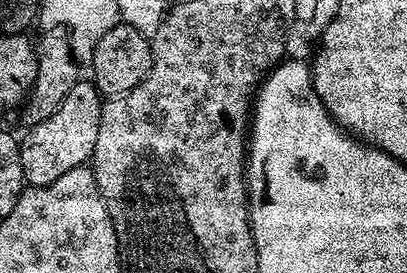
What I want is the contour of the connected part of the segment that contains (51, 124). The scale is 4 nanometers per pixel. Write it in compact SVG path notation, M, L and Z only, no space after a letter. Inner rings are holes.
M81 80L77 84L73 84L73 88L69 88L69 96L65 96L65 100L61 100L61 104L57 108L57 112L53 112L53 116L41 120L26 131L27 135L22 135L19 144L21 172L23 173L23 181L27 186L53 184L53 180L65 176L65 172L70 172L73 168L90 163L91 153L97 144L97 128L101 128L103 104L104 99L101 97L94 81Z

